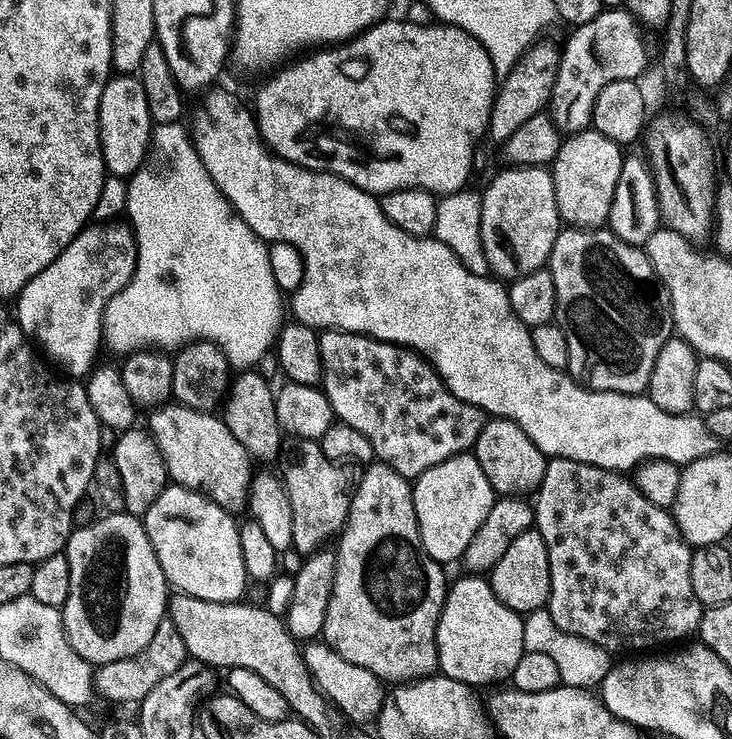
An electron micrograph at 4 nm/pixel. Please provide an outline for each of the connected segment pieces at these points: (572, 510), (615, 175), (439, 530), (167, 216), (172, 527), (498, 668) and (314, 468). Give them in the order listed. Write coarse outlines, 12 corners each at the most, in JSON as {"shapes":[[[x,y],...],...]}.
{"shapes":[[[551,457],[534,504],[546,610],[644,648],[702,605],[676,517]],[[573,132],[550,171],[561,221],[607,225],[621,145]],[[475,455],[412,484],[422,546],[459,561],[497,499]],[[183,123],[127,181],[136,269],[104,311],[112,352],[273,351],[268,244]],[[173,483],[144,511],[169,585],[244,595],[233,513]],[[487,579],[447,589],[436,631],[443,675],[507,681],[524,620]],[[314,440],[287,445],[292,548],[323,549],[348,521],[348,476]]]}

